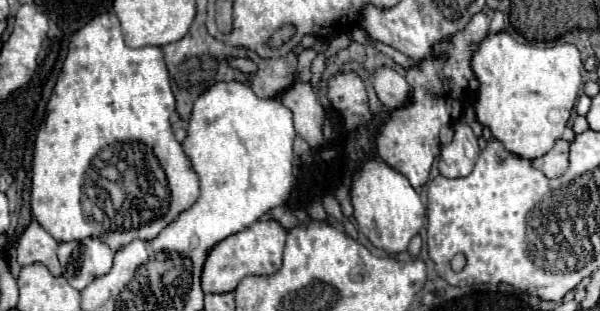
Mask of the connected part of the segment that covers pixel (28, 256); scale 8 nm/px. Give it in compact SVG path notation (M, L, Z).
M31 220L31 224L25 228L25 232L17 242L17 262L21 266L39 262L53 276L61 276L57 248L59 248L59 242L37 220Z

